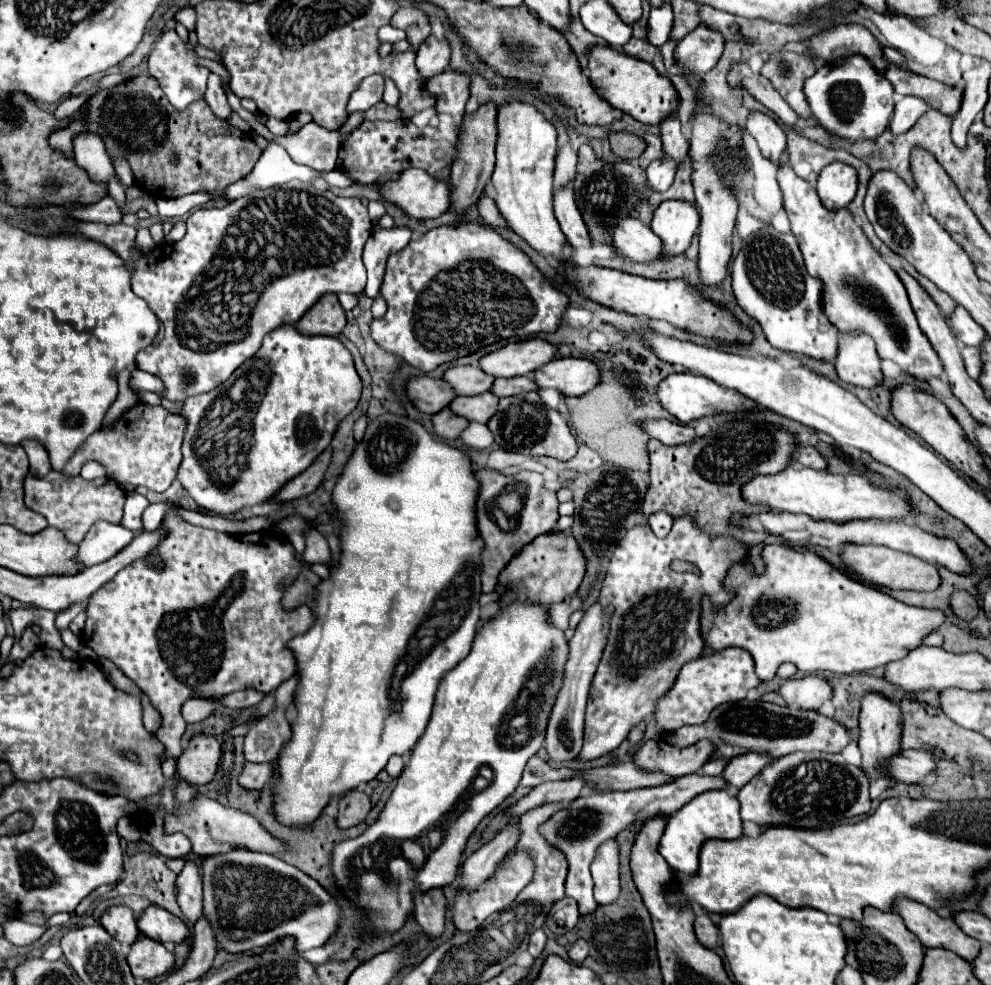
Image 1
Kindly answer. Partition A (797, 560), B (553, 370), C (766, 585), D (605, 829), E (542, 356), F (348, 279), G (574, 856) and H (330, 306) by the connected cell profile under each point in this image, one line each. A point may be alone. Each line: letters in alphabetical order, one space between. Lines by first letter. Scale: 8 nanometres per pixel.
A C
B
D G
E
F
H

